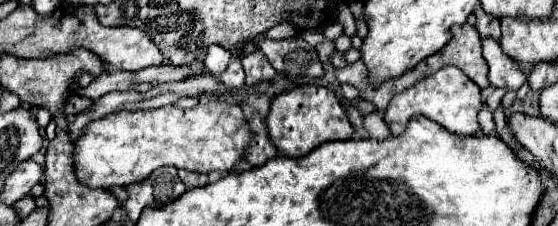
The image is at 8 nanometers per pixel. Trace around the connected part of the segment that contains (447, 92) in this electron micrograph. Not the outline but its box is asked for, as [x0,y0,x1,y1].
[385,66,483,136]

